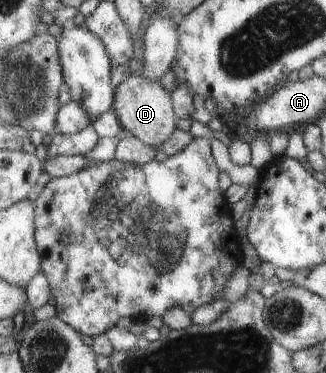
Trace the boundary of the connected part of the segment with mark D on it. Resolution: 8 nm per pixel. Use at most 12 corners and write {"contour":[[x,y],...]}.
{"contour":[[139,73],[114,86],[112,108],[145,145],[173,133],[169,95]]}

